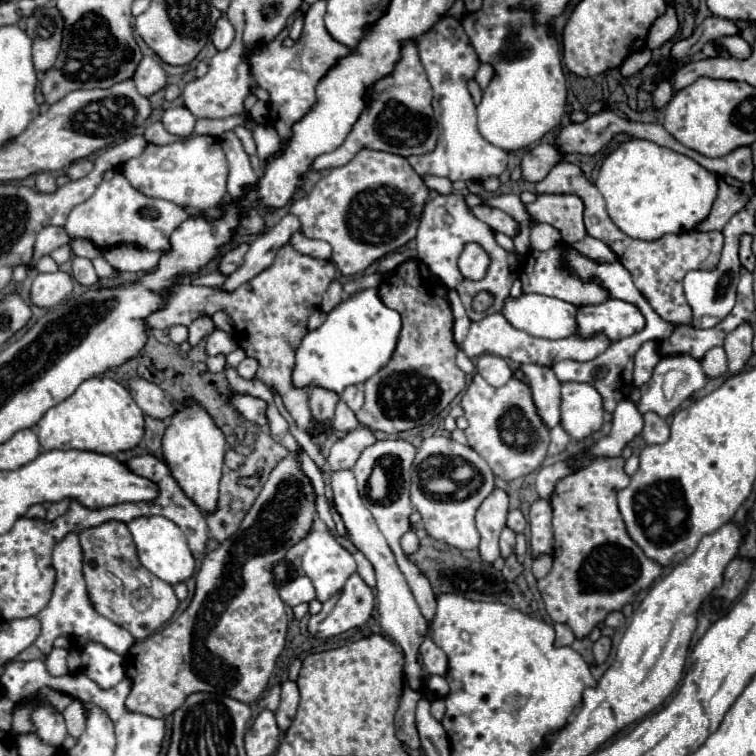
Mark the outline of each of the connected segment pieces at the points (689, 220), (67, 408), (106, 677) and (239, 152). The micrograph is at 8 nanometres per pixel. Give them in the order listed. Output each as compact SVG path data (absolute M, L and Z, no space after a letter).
M631 139L613 151L601 165L595 181L607 201L611 221L629 237L653 241L669 233L691 231L701 223L717 197L717 175L653 141Z
M93 377L83 381L77 391L63 403L51 407L37 423L37 429L39 443L45 451L79 449L113 455L139 445L143 439L143 411L125 385L109 377Z
M97 641L81 647L81 671L101 689L111 689L125 677L123 657Z
M227 131L221 135L223 139L223 151L227 155L229 161L229 183L227 183L227 191L233 199L243 195L243 187L245 185L253 185L257 181L257 173L251 169L249 163L249 155L245 153L241 141L237 139L237 135L233 131Z

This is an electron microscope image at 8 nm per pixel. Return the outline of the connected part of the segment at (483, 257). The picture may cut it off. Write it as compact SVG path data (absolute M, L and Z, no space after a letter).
M467 243L459 255L459 271L469 281L481 281L489 269L489 255L477 243Z

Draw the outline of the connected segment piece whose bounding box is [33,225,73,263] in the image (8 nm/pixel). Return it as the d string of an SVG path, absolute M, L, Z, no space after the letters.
M49 225L45 229L41 229L41 233L37 235L35 241L35 255L33 255L33 263L41 257L41 255L49 255L53 253L57 247L61 245L69 245L73 239L67 235L67 231L63 227L55 227Z

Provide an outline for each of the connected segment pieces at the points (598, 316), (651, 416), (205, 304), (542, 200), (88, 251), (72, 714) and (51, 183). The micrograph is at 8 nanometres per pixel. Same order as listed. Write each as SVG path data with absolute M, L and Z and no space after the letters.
M607 299L599 305L583 305L577 311L577 333L581 337L591 337L597 331L605 333L611 341L629 337L645 327L645 317L637 305Z
M645 413L645 427L643 427L643 439L653 445L653 443L665 443L669 439L669 423L659 417L657 413Z
M285 245L277 251L275 263L269 269L243 283L235 291L225 291L219 287L197 287L191 283L177 285L173 295L167 299L165 309L149 315L147 323L155 329L169 329L173 325L191 325L191 321L203 315L213 315L215 311L225 311L235 323L237 343L247 351L249 357L259 361L255 377L265 381L269 389L279 391L295 423L309 431L309 425L313 425L307 407L309 389L293 387L291 371L295 365L295 351L307 333L307 319L313 311L319 309L321 295L327 291L333 279L335 265L331 261L301 255L291 245Z
M539 195L527 209L533 219L543 219L543 223L555 227L565 243L581 241L587 235L583 223L585 203L577 195Z
M75 239L75 241L71 243L71 247L73 247L75 255L85 257L85 259L95 259L95 257L101 255L101 249L95 247L95 245L93 245L91 241L87 241L87 239Z
M73 699L73 703L65 709L63 719L67 723L67 731L73 737L79 737L85 731L85 721L87 721L87 713L85 713L85 705L79 699Z
M39 173L35 183L37 183L37 191L41 191L41 193L55 193L57 191L57 183L51 173Z

